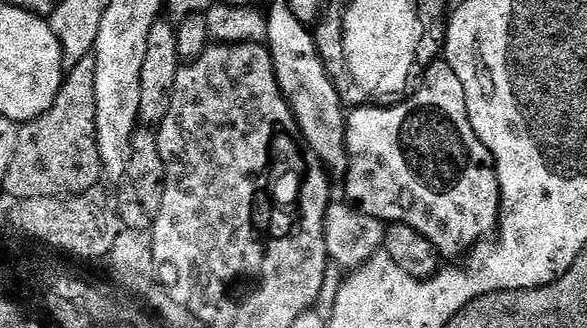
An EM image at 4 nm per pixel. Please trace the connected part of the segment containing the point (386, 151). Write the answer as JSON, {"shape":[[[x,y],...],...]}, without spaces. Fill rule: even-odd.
{"shape":[[[433,61],[425,75],[428,76],[424,84],[400,101],[405,103],[369,105],[347,112],[344,145],[348,148],[348,170],[342,182],[348,194],[347,202],[357,211],[385,225],[405,223],[410,229],[418,229],[418,233],[438,249],[441,257],[456,261],[459,255],[467,256],[473,247],[497,230],[500,221],[498,173],[490,149],[482,145],[478,133],[474,133],[474,125],[470,125],[466,89],[462,89],[458,73],[446,62]]]}

